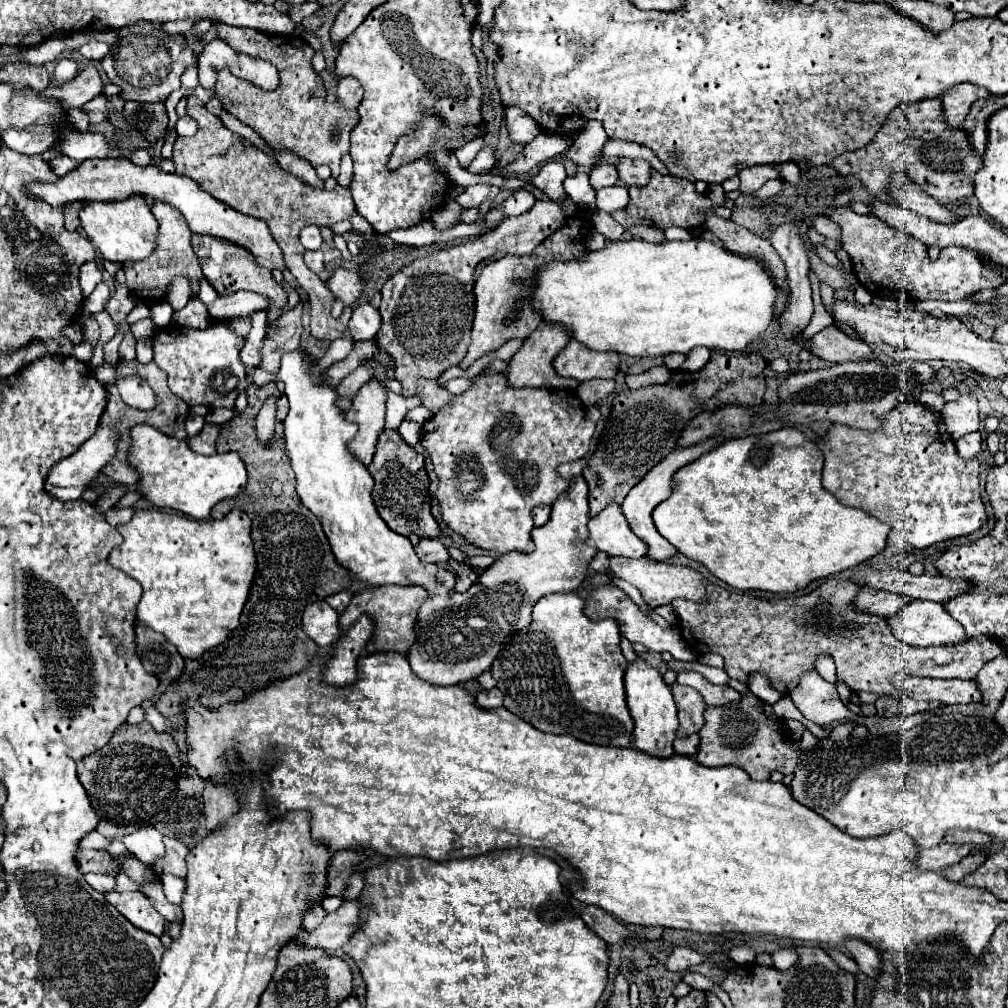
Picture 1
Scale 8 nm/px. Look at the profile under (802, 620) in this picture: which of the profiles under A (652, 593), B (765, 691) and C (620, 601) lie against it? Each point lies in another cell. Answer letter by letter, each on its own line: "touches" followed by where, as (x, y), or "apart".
A: touches (692, 599)
B: touches (768, 680)
C: touches (686, 641)

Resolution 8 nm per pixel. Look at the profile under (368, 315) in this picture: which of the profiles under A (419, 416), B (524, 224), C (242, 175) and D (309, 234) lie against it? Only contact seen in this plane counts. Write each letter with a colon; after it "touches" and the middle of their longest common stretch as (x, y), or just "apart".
A: apart
B: touches (381, 323)
C: touches (349, 319)
D: apart

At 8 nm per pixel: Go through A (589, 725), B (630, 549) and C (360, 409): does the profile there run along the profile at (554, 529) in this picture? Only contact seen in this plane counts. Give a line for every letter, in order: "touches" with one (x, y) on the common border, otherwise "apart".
A: touches (530, 622)
B: touches (588, 535)
C: touches (351, 440)

